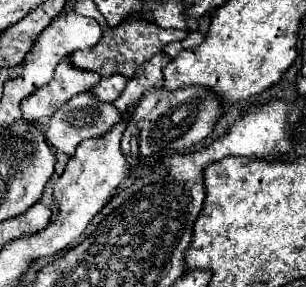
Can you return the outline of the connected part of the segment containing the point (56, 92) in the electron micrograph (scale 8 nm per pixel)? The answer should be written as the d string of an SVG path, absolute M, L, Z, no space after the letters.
M66 57L54 71L52 81L22 101L22 117L28 123L42 123L72 97L90 91L100 81L98 73L72 67Z

